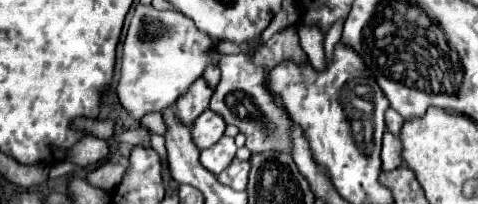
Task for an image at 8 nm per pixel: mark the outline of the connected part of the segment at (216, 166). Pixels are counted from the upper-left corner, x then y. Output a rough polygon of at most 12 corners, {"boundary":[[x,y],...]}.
{"boundary":[[233,138],[201,150],[199,162],[221,174],[235,158]]}

